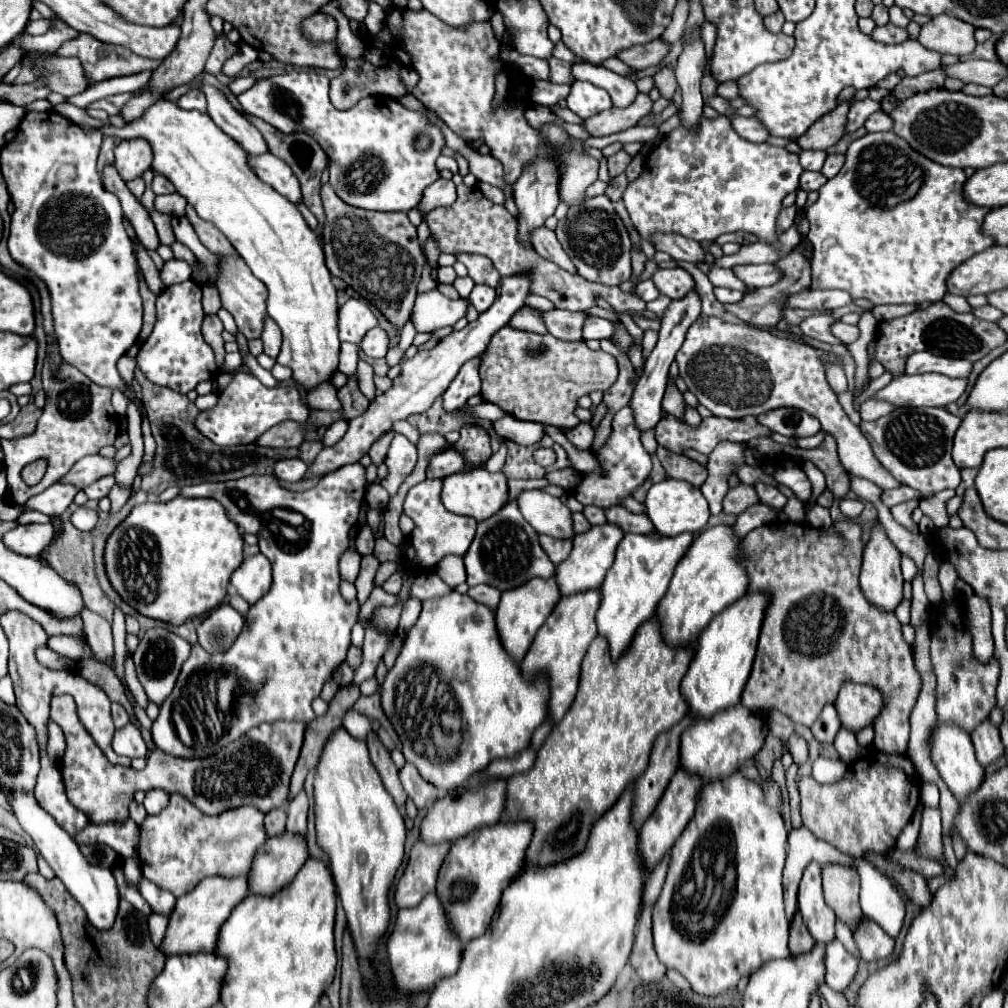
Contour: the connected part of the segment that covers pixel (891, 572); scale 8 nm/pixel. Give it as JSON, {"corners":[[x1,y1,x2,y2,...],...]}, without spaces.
{"corners":[[877,525,873,529,871,541,865,547,859,585,861,585,861,593,865,593,865,599,873,607,877,607,879,611,883,611,883,613,893,613,897,609,897,605,901,603,901,599,903,599,903,595,901,595,903,577,901,577,901,569,899,569,899,551,887,539,887,535,885,535,885,531,883,531,881,525]]}

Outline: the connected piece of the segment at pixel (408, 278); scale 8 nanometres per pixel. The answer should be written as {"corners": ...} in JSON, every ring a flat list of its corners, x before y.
{"corners":[[329,183,321,189,321,199,325,209,321,237,325,245,327,269,333,277,343,279,363,299,375,305,383,317,397,331,401,331,411,315,423,267,417,229,411,225,407,213,365,211,343,203]]}

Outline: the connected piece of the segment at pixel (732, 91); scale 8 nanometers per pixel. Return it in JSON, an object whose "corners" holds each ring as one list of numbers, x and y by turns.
{"corners":[[727,81,721,83,717,89,717,95,728,100,735,99,739,96,739,88,737,87,736,81]]}

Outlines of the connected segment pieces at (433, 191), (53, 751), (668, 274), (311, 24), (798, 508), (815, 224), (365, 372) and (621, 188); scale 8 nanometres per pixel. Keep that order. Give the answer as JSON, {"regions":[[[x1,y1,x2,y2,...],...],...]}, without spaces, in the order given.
{"regions":[[[439,179,439,181,435,181,433,185,429,185,429,189,425,189,425,193,423,193,423,197,421,197,421,201,417,203,415,209,419,209,421,215,427,215,431,209,447,207,447,205,451,205,455,199,457,199,457,193,455,193,453,181]],[[49,721,49,741,47,741,47,753,51,759,61,759,65,753,65,735,61,727,53,721]],[[679,267,659,269,651,279,657,285,659,293,661,295,667,295,669,299,685,297,695,287,693,277,685,269,679,269]],[[317,13,317,15,305,19,303,31,311,41,325,43,337,35,337,21,325,13]],[[797,497,787,499,787,503,783,507,789,521,795,521,795,523,803,523,803,509,805,509,805,505,801,501,797,501]],[[887,131,887,133,867,133,861,139,855,139,847,153,845,153,845,165,843,169,829,179,821,189,819,189,819,199,805,209,805,213,809,213,809,223,811,223,811,231,807,235,807,239,813,245,813,263,811,263,811,271,813,271,813,289,843,289,847,291,853,299,857,297,865,297,869,301,873,301,875,305,899,305,899,303,935,303,941,301,943,295,947,293,947,277,951,275,951,271,961,265,963,261,967,261,969,257,981,253,983,249,995,245,993,239,989,235,985,235,981,231,983,219,991,209,981,209,969,201,965,201,963,195,963,185,967,181,963,169,953,169,953,167,943,167,937,165,935,161,923,157,921,153,913,151,901,137,897,137,895,133]],[[359,360,357,366,358,385,361,392,369,399,370,388,370,401,376,397,376,387,373,381,374,371,373,368,365,361]],[[622,173,609,182,605,194,612,202,616,202,622,197,628,184,629,182,627,181,625,173]]]}

